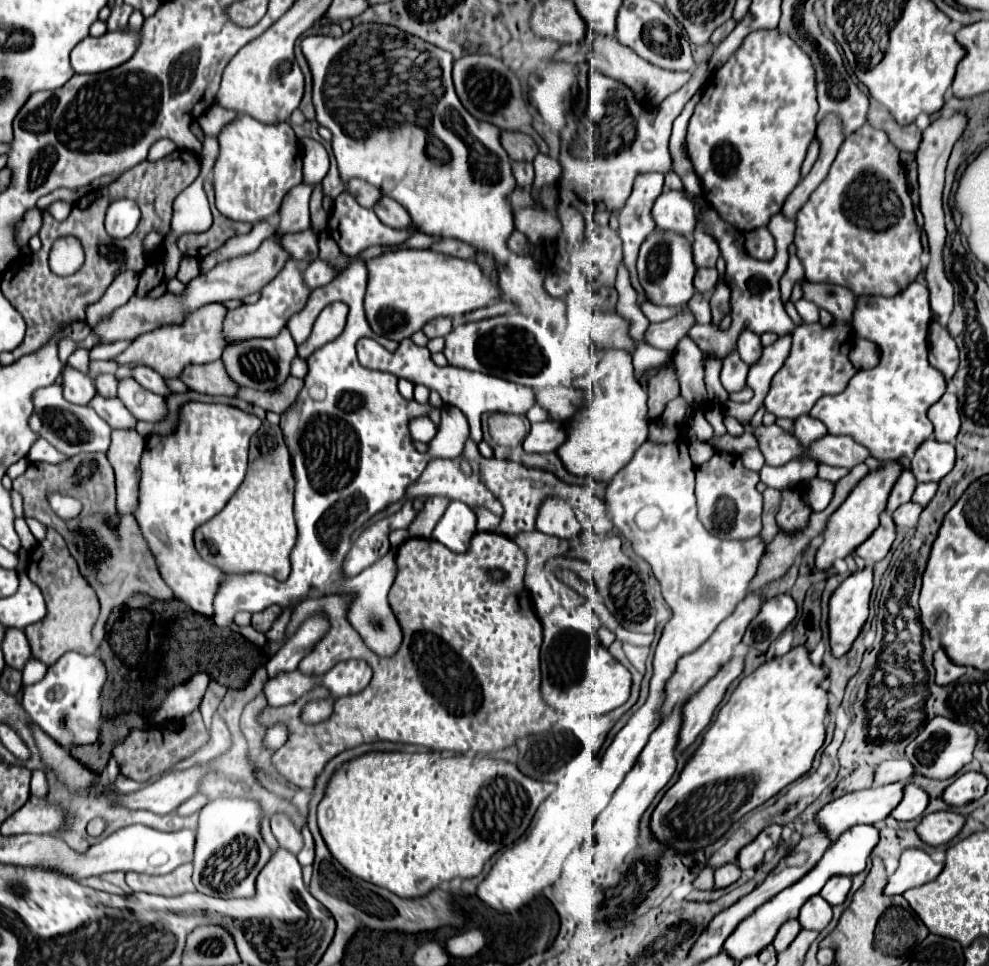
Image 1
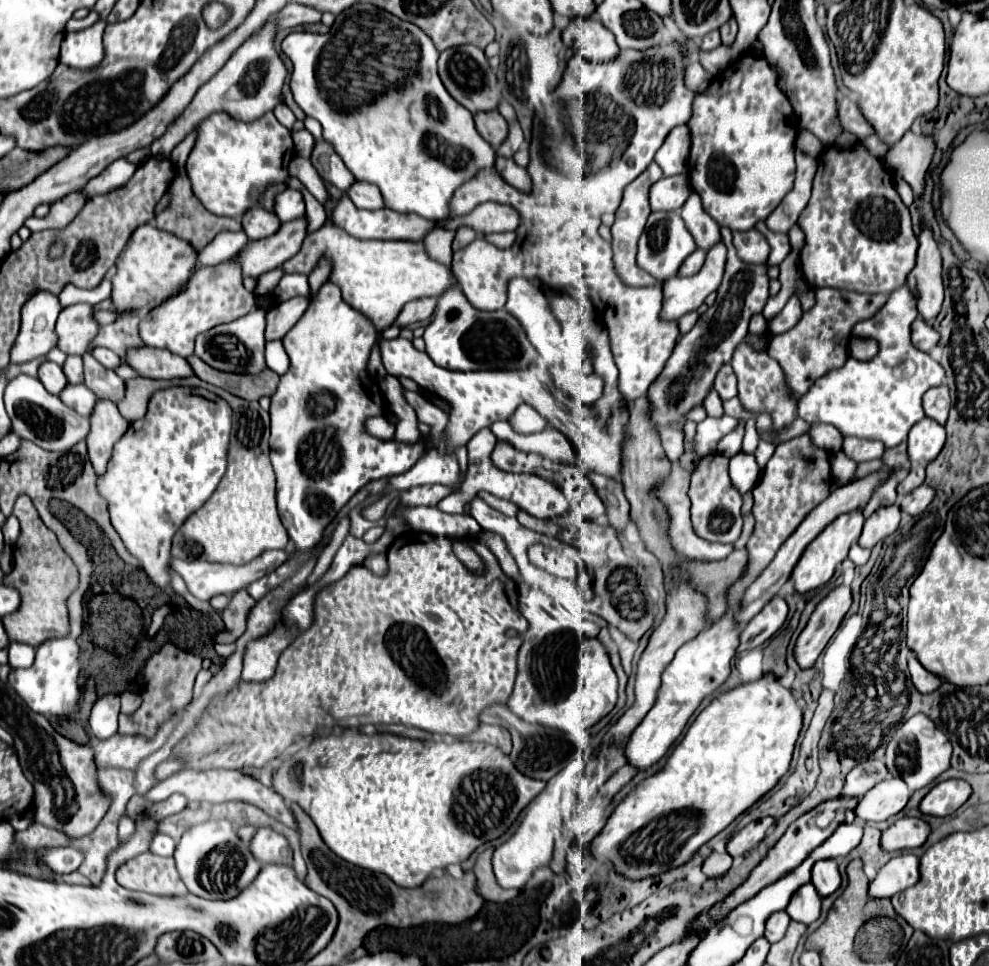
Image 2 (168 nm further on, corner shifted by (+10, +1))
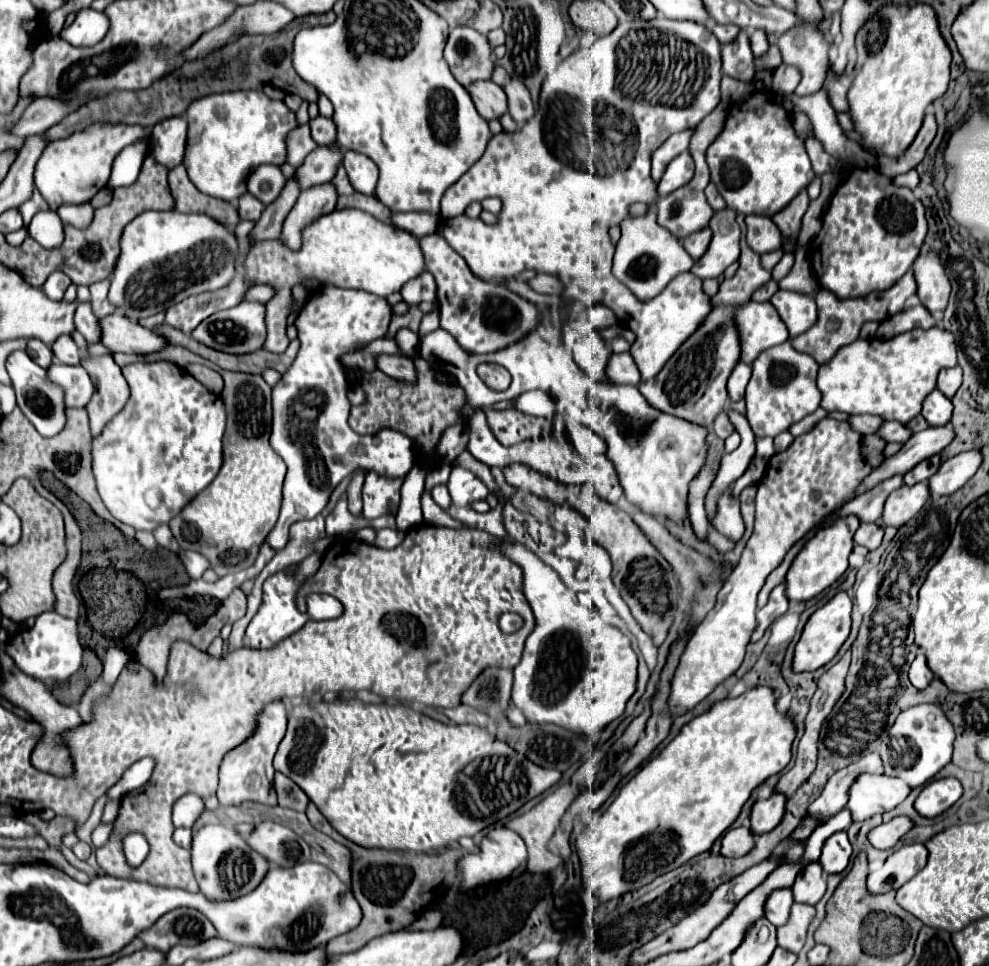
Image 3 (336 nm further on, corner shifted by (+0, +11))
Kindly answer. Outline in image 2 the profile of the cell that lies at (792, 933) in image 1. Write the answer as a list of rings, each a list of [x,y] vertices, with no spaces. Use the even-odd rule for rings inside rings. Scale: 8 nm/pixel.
[[[777,911],[777,915],[771,915],[771,917],[767,919],[767,929],[765,929],[767,941],[769,941],[769,943],[775,943],[775,941],[783,939],[789,921],[791,921],[791,917],[789,917],[785,911]]]

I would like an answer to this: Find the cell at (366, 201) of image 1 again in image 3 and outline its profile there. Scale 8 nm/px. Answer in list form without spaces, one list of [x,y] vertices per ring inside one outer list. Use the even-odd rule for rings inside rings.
[[[319,115],[317,119],[309,121],[309,127],[311,127],[311,137],[315,139],[315,143],[319,147],[337,145],[337,129],[335,129],[333,119],[327,119],[327,117]]]

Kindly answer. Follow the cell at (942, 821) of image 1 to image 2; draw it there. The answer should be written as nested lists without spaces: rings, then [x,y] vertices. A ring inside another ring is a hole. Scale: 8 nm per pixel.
[[[903,817],[897,819],[893,825],[889,825],[879,839],[879,845],[883,851],[901,851],[901,849],[913,849],[925,843],[929,835],[929,825],[923,819],[915,817]]]

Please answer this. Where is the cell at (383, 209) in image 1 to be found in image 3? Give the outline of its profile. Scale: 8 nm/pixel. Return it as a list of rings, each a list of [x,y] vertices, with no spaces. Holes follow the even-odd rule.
[[[347,151],[343,157],[343,165],[347,169],[349,181],[355,191],[363,195],[375,195],[377,181],[379,181],[379,169],[369,157]]]

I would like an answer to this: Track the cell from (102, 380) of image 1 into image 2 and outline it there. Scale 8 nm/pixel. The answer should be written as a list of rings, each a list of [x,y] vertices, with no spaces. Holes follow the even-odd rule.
[[[67,355],[61,369],[65,371],[65,377],[69,379],[69,383],[83,383],[83,365],[79,355]]]

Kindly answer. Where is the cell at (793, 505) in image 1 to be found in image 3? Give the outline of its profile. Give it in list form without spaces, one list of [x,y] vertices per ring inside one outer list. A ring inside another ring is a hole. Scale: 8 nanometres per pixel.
[[[821,419],[809,433],[795,437],[789,449],[775,453],[769,459],[767,473],[757,485],[755,531],[749,537],[731,577],[727,577],[721,587],[715,607],[705,615],[687,641],[671,679],[671,691],[667,697],[667,713],[671,719],[693,709],[741,667],[749,639],[757,629],[757,593],[761,591],[767,575],[779,567],[787,549],[809,533],[811,527],[825,515],[833,513],[871,471],[861,457],[859,443],[861,435],[851,431],[847,421]]]

